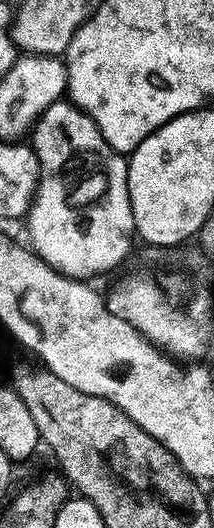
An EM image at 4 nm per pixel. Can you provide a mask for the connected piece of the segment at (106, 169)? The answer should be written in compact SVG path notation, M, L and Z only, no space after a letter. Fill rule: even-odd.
M71 102L52 104L31 129L31 147L41 167L41 178L29 205L29 240L34 252L56 271L75 280L88 281L117 268L135 241L133 211L129 197L129 166L126 157L116 152L103 138L97 124Z

